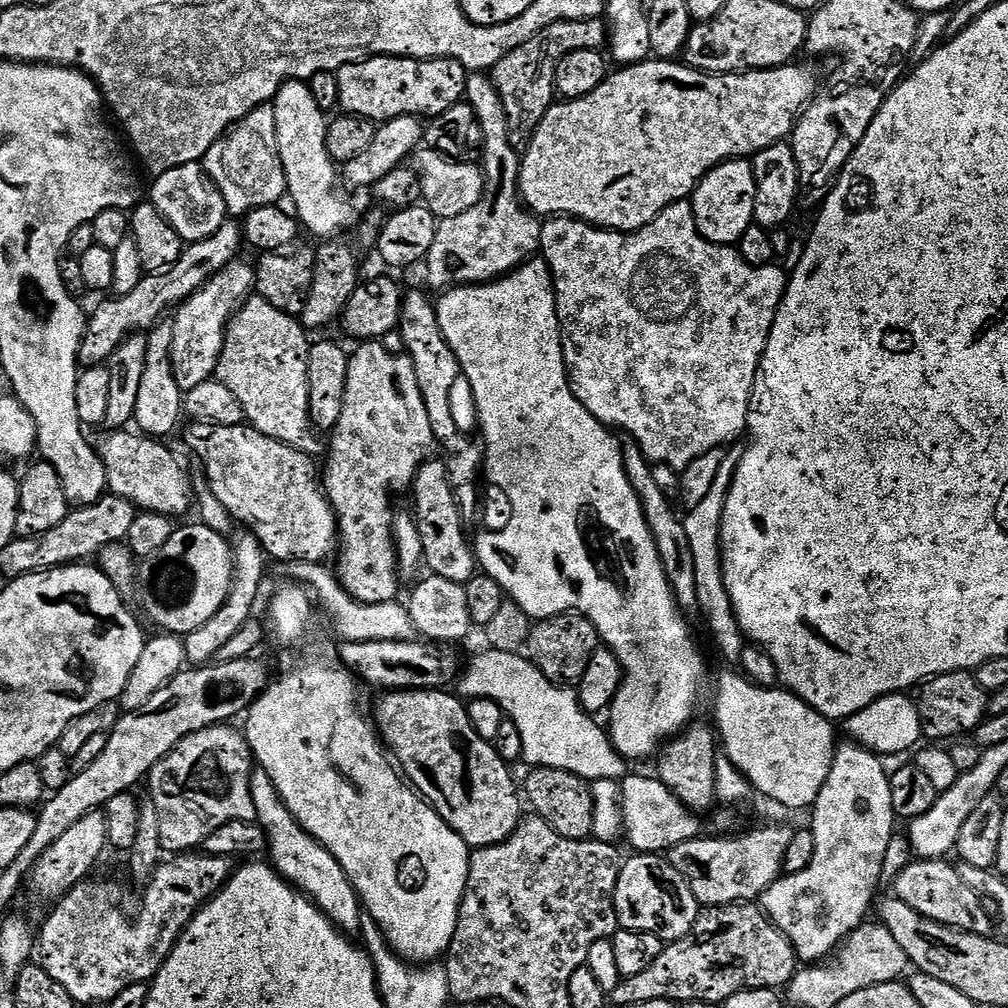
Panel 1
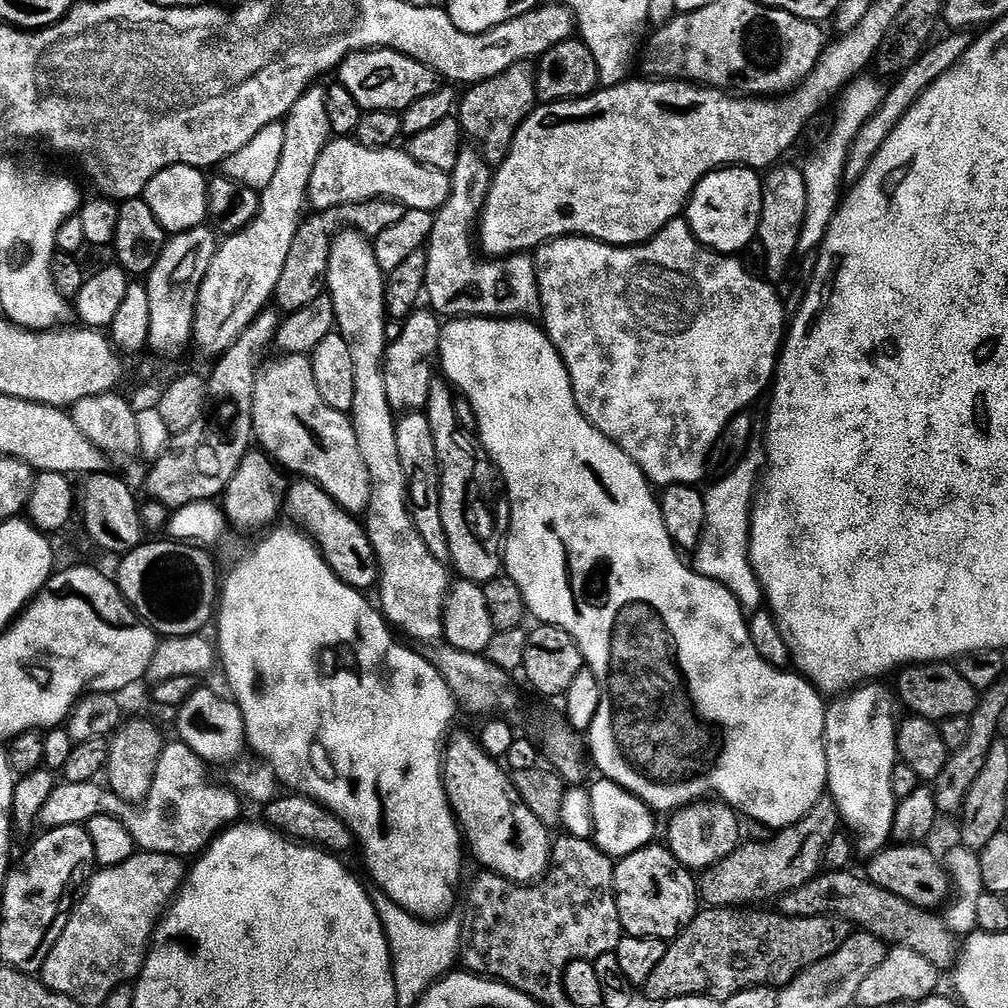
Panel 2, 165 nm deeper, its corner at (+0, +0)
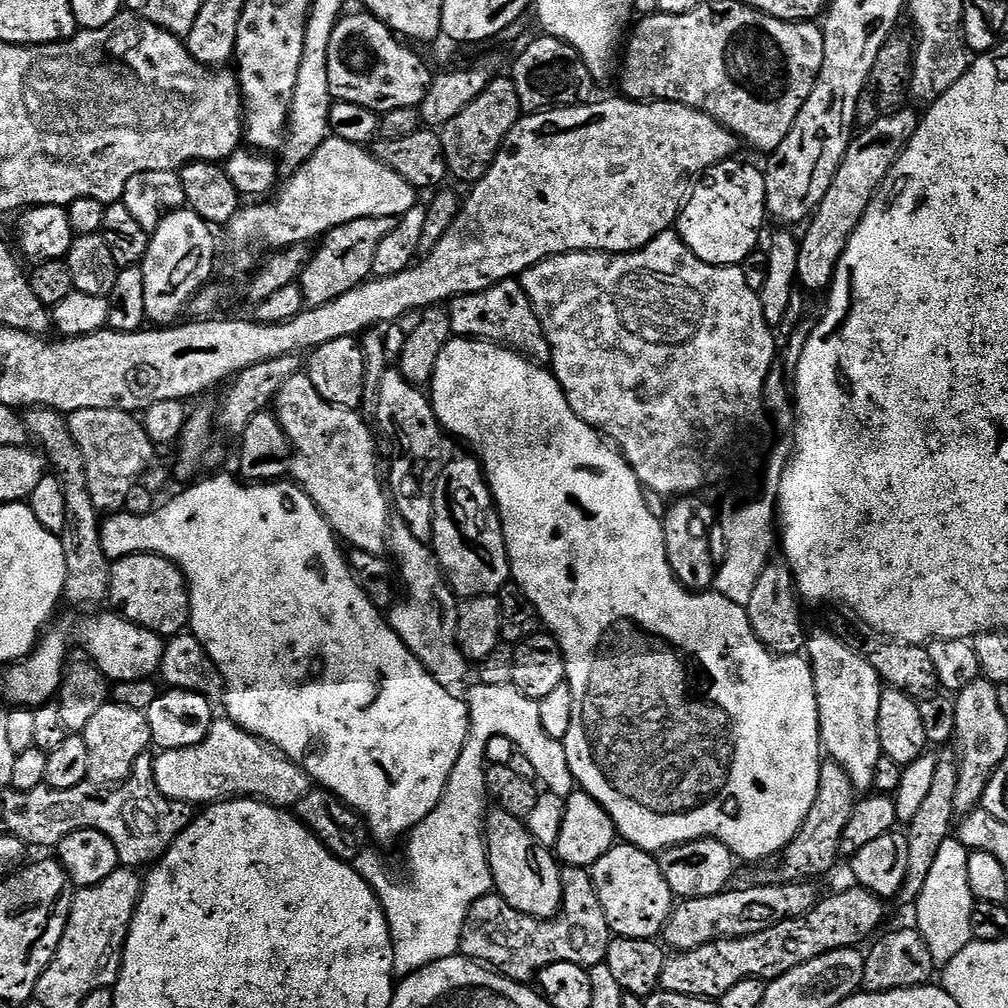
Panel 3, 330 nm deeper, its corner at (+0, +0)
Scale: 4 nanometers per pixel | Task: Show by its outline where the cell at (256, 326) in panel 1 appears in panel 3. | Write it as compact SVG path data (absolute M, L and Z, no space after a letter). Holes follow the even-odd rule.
M306 374L290 378L274 401L274 415L280 419L298 461L294 476L300 487L319 506L332 531L345 545L354 544L355 549L363 552L384 554L390 548L394 504L390 496L388 500L380 481L376 440L360 414L328 404L314 390L314 382Z

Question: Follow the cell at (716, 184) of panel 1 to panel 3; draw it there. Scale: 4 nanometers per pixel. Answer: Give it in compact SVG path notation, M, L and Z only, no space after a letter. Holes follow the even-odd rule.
M733 158L714 165L691 185L678 217L678 234L702 262L740 266L757 251L767 216L763 171Z

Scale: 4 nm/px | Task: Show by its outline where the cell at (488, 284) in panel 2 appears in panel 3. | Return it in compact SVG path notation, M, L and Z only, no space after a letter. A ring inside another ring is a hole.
M519 279L502 280L499 284L492 284L481 292L471 292L469 296L455 297L451 301L448 317L453 333L457 337L479 338L503 344L541 366L551 361L550 342Z

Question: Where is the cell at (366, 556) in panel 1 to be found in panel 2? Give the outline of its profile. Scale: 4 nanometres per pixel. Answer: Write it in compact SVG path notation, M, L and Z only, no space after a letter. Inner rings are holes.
M417 310L403 321L402 336L389 343L384 354L386 398L397 413L418 412L428 407L428 395L434 379L434 357L440 351L441 317L431 310Z

